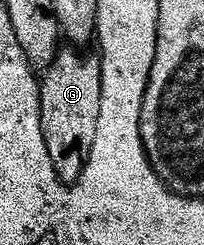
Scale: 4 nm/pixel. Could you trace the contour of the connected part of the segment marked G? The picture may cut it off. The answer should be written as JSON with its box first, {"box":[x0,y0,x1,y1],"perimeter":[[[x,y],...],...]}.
{"box":[40,50,102,185],"perimeter":[[[59,50],[53,62],[45,68],[46,80],[40,83],[40,107],[42,112],[42,136],[48,149],[48,157],[59,179],[73,185],[82,177],[82,170],[96,137],[96,121],[100,113],[102,92],[102,60],[97,54],[81,55],[81,50]]]}

